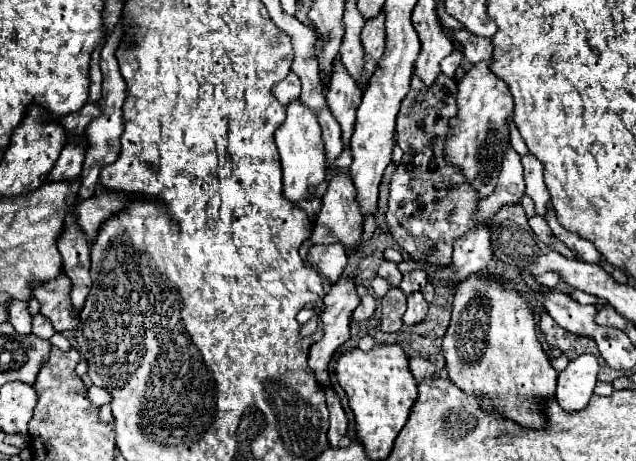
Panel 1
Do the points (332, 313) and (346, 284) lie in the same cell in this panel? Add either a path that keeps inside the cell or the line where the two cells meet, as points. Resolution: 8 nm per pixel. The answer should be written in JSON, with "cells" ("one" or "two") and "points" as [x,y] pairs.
{"cells":"one","points":[[334,311]]}

